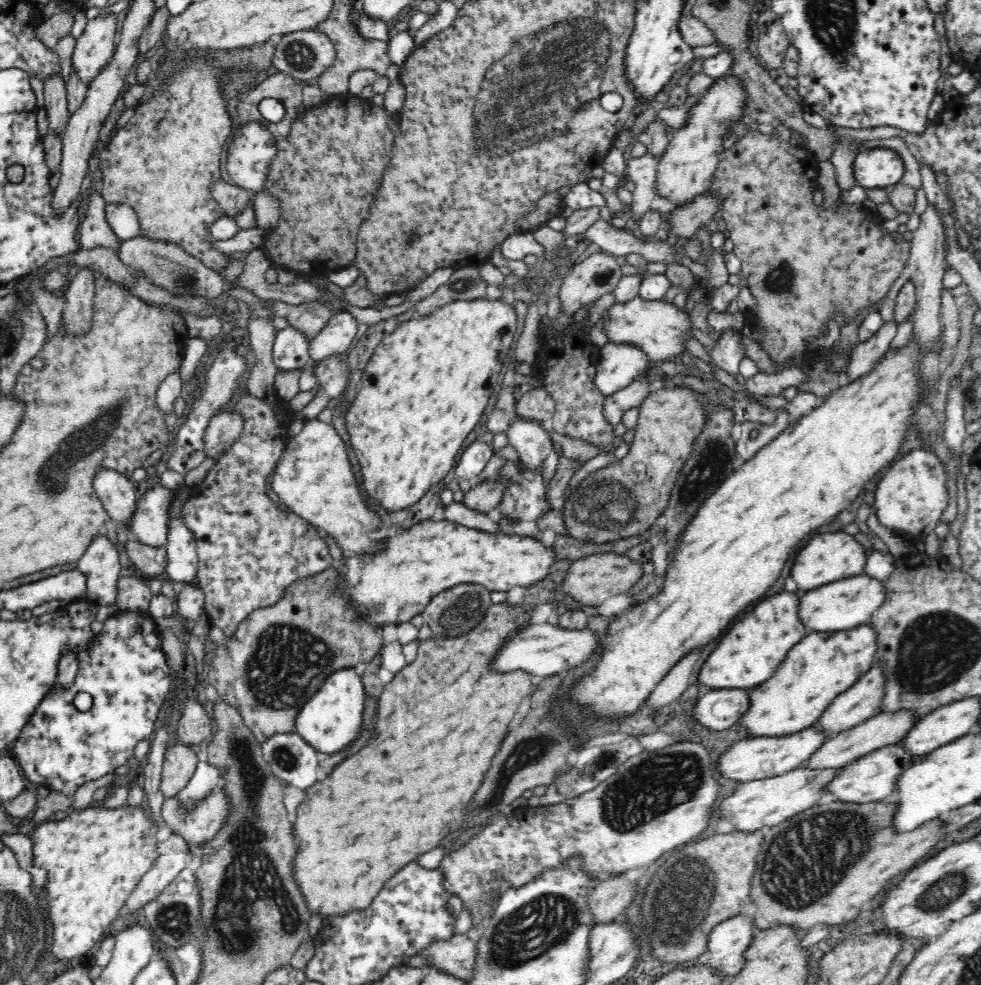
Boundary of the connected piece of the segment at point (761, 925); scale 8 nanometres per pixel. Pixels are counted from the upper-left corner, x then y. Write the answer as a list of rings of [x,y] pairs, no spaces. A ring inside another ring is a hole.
[[[890,800],[866,804],[831,801],[813,806],[772,828],[762,830],[764,838],[750,884],[750,902],[756,905],[752,920],[754,928],[761,931],[778,925],[790,925],[798,932],[807,934],[818,924],[830,928],[854,921],[866,902],[884,892],[894,876],[913,869],[916,862],[922,860],[934,848],[934,844],[941,842],[946,835],[943,834],[940,818],[928,821],[910,832],[894,833],[890,827],[894,812],[896,803]]]

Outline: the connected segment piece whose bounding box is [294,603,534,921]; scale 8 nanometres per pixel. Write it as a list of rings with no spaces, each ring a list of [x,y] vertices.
[[[507,603],[492,604],[474,631],[460,637],[432,636],[430,640],[419,644],[416,660],[396,673],[396,677],[390,683],[381,686],[380,692],[382,693],[377,697],[378,711],[376,712],[372,738],[356,754],[352,754],[350,758],[340,762],[328,778],[304,789],[306,790],[306,798],[298,806],[296,822],[294,822],[294,836],[300,842],[300,850],[294,856],[294,872],[296,872],[294,878],[298,880],[298,888],[302,890],[300,893],[306,901],[311,917],[321,915],[324,921],[326,918],[344,917],[352,914],[352,912],[366,910],[388,878],[392,878],[398,870],[414,861],[418,854],[424,854],[424,852],[434,849],[446,834],[450,834],[452,830],[456,830],[460,824],[464,823],[466,820],[464,810],[466,810],[468,802],[472,800],[474,792],[480,788],[484,774],[490,768],[490,760],[492,760],[490,756],[494,756],[498,752],[500,742],[506,736],[506,724],[514,718],[522,700],[526,696],[531,696],[533,692],[534,686],[530,685],[528,673],[516,670],[516,672],[508,672],[508,674],[493,674],[489,668],[489,663],[501,650],[507,638],[514,635],[518,628],[523,626],[522,624],[528,624],[528,620],[530,620],[530,614],[528,614],[528,607],[524,604],[519,608],[512,608]]]

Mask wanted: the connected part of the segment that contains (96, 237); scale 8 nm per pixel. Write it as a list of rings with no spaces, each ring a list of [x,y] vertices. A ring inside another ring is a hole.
[[[91,190],[90,194],[88,214],[79,226],[78,240],[80,240],[80,244],[84,249],[103,246],[104,248],[111,248],[116,254],[119,254],[119,246],[122,240],[116,236],[107,222],[105,201],[97,190]]]

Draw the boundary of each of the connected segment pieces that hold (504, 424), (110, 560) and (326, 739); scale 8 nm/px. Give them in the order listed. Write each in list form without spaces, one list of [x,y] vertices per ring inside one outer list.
[[[514,384],[500,386],[498,398],[492,408],[492,412],[487,417],[487,429],[492,433],[507,433],[510,422],[516,419],[516,398]]]
[[[94,534],[92,542],[78,561],[77,569],[86,575],[87,588],[83,598],[96,603],[97,606],[116,605],[118,596],[118,579],[120,578],[120,562],[118,550],[114,543],[103,534]]]
[[[342,668],[326,678],[318,692],[303,705],[296,716],[294,732],[298,733],[322,757],[340,752],[356,736],[362,724],[362,714],[367,708],[364,683],[353,669]]]

